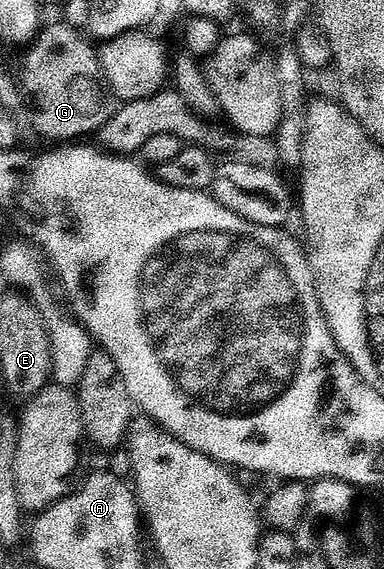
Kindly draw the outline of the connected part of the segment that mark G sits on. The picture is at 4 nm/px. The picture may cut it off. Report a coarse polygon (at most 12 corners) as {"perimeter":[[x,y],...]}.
{"perimeter":[[66,21],[23,63],[31,123],[79,141],[105,122],[96,48]]}

